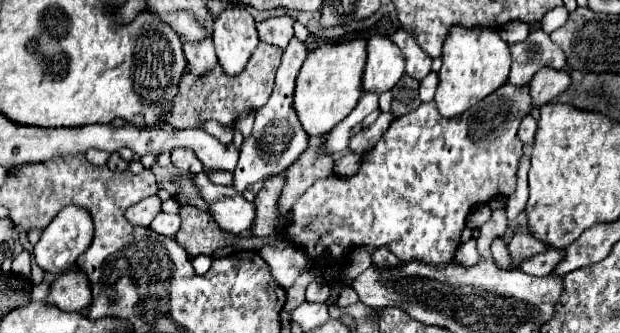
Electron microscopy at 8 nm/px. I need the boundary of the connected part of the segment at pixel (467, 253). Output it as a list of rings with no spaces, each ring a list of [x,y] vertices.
[[[472,238],[472,240],[464,242],[464,244],[460,244],[460,248],[456,250],[456,256],[454,258],[458,260],[458,264],[468,264],[468,268],[474,266],[478,260],[482,260],[478,256],[478,250],[476,250],[476,240]]]

